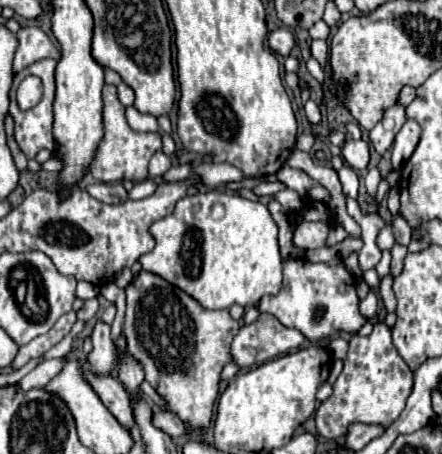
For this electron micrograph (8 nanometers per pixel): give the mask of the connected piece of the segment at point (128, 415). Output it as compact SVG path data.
M84 372L86 380L94 388L94 392L100 396L102 404L112 412L112 416L130 432L134 426L134 416L130 408L130 398L126 398L126 390L122 390L122 384L116 378L98 378L96 374Z

